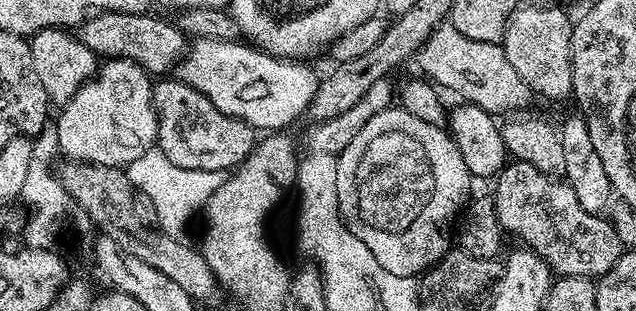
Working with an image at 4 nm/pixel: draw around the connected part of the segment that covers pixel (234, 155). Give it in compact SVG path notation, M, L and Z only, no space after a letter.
M165 77L153 85L152 103L158 124L158 148L166 160L178 168L231 172L251 156L258 141L254 127L234 116L226 116L226 112L218 112L218 108L214 108L214 104L210 104L202 92L190 88L175 77Z

